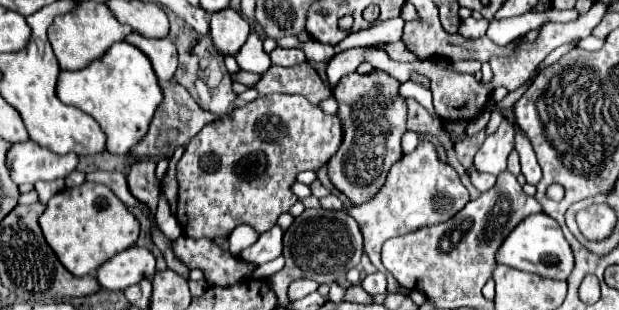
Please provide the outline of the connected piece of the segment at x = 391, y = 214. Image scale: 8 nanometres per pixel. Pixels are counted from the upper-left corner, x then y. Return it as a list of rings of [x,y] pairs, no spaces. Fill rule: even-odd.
[[[423,139],[413,153],[401,157],[399,163],[393,165],[393,169],[389,171],[389,181],[385,183],[385,189],[377,193],[377,197],[373,197],[365,205],[355,205],[347,211],[355,217],[355,221],[361,227],[365,239],[365,253],[369,255],[371,263],[386,276],[387,290],[395,291],[399,285],[381,265],[379,257],[383,243],[391,237],[407,235],[429,225],[445,223],[453,215],[457,215],[467,203],[469,203],[469,191],[459,181],[457,171],[439,159],[437,147],[429,139]]]

